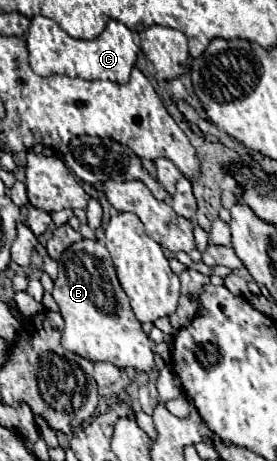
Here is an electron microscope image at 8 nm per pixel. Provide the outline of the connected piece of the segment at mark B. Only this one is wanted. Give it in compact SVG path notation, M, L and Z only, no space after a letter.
M81 240L71 244L59 258L59 274L53 288L53 298L59 304L59 312L65 318L65 330L61 344L63 348L91 360L111 362L119 368L151 370L153 352L151 340L141 330L129 306L129 298L123 292L109 250L97 240Z

